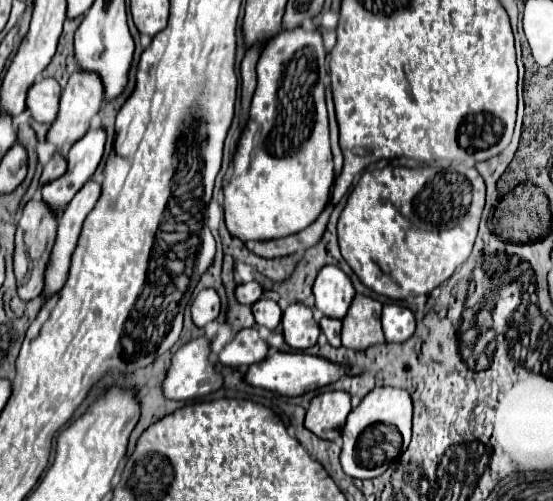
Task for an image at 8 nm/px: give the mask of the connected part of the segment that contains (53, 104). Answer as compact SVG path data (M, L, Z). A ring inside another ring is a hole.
M37 79L27 93L27 109L31 111L31 117L39 123L53 123L59 109L59 97L61 87L53 79Z

